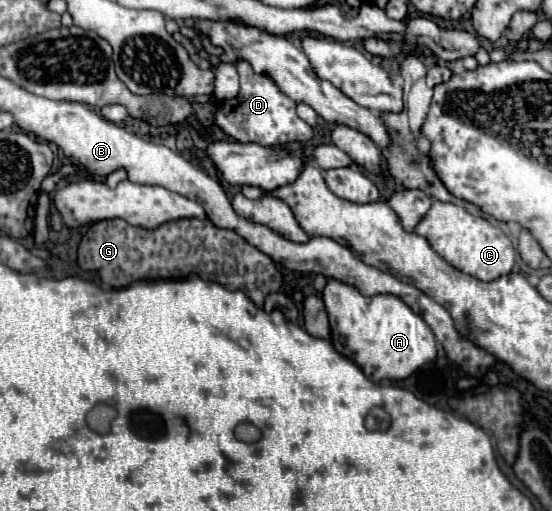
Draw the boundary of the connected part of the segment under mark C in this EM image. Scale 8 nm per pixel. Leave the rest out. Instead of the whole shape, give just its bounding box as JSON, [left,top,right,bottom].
[415,201,515,281]

